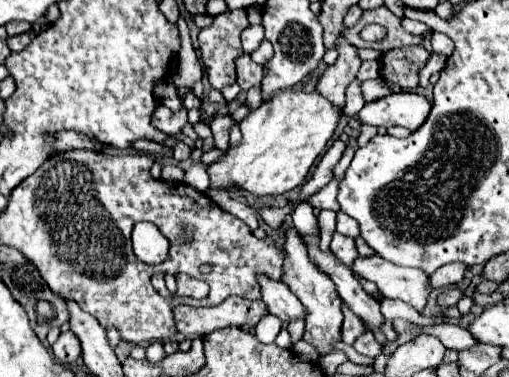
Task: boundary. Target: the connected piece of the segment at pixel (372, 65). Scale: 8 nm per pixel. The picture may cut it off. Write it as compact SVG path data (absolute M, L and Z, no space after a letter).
M366 60L362 66L360 66L360 72L358 72L358 80L368 80L368 78L378 78L380 76L380 64L376 60Z

